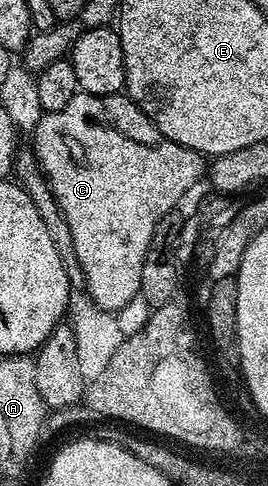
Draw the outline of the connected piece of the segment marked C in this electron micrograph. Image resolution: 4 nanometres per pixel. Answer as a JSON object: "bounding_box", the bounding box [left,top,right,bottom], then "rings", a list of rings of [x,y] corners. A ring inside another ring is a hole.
{"bounding_box":[32,90,207,313],"rings":[[[80,90],[64,110],[43,114],[32,137],[32,150],[72,232],[72,243],[87,279],[87,291],[101,311],[117,313],[141,293],[140,274],[144,270],[155,220],[168,212],[174,200],[181,198],[183,188],[190,185],[198,173],[207,171],[207,161],[201,152],[180,146],[160,134],[125,94],[97,96]]]}

